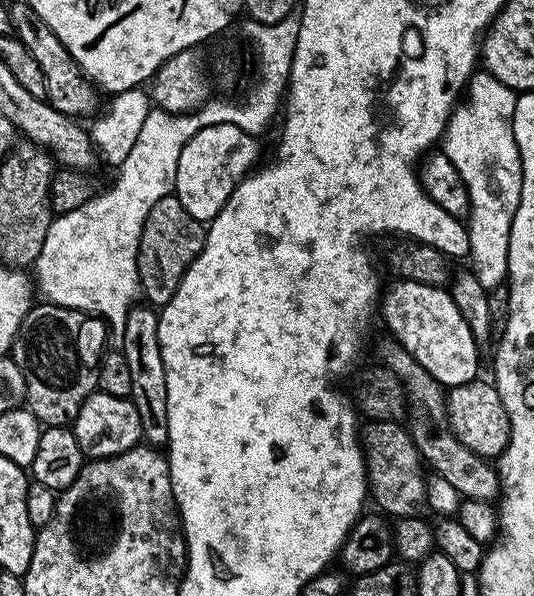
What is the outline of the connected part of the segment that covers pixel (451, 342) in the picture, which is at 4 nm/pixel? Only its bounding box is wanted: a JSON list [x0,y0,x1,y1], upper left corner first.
[379,280,479,388]

